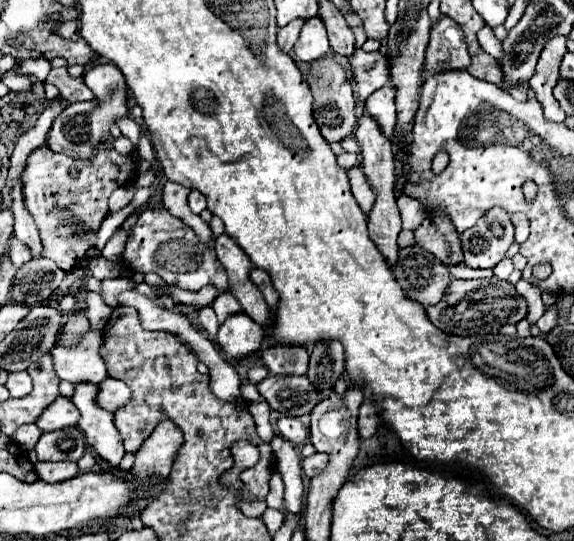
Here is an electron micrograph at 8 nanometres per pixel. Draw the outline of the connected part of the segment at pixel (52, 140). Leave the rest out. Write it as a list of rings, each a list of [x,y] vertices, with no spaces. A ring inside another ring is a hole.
[[[95,64],[85,76],[85,84],[95,92],[93,102],[75,102],[67,110],[63,110],[51,124],[47,132],[47,146],[49,148],[63,148],[63,154],[73,158],[93,156],[93,148],[101,142],[109,140],[109,126],[115,122],[117,116],[125,116],[127,110],[127,84],[121,70],[113,64]],[[73,140],[87,140],[87,142],[73,142]]]

